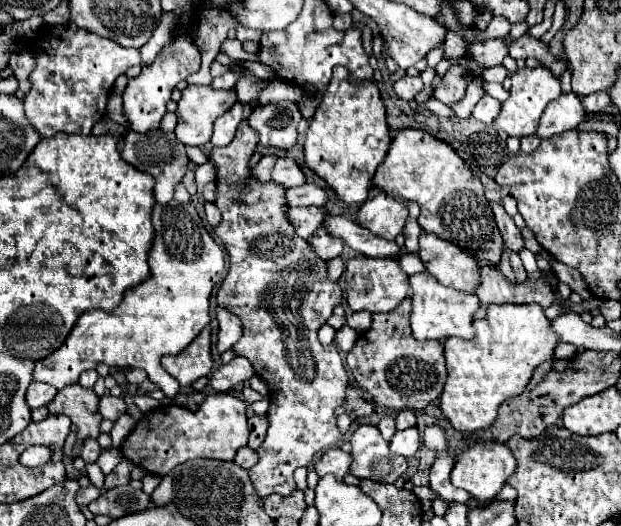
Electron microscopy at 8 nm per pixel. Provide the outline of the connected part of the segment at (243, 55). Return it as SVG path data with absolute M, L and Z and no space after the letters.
M225 39L220 46L220 51L234 60L258 61L257 54L245 52L238 39Z

